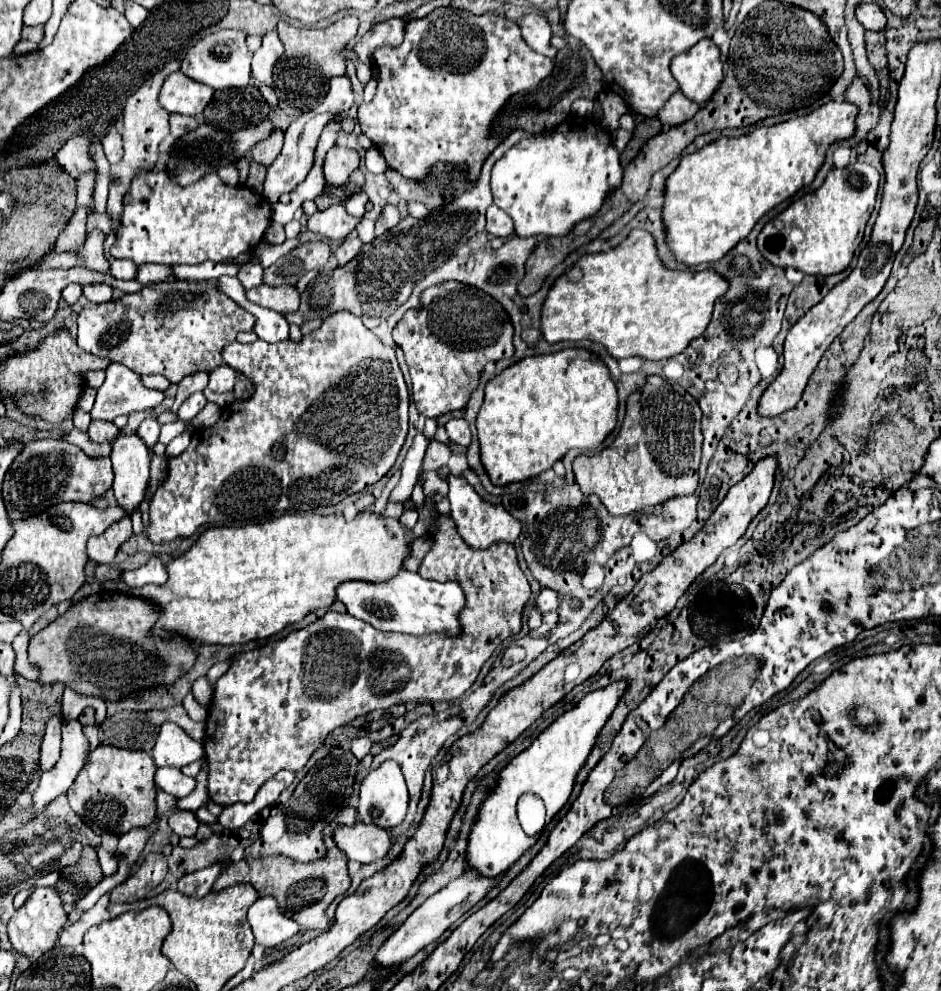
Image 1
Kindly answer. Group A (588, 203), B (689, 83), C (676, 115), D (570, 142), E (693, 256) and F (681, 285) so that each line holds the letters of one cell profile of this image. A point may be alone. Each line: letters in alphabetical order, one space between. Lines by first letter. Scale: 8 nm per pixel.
A D
B
C
E
F

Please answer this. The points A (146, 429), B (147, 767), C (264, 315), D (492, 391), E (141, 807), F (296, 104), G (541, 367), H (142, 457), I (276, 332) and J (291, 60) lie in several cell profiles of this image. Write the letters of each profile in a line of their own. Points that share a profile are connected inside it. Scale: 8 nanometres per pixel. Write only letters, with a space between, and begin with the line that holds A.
A
B E
C I
D G
F J
H

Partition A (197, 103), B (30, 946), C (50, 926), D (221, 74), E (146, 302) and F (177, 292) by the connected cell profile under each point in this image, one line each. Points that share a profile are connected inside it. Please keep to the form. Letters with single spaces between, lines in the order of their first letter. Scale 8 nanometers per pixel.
A
B C
D
E F

